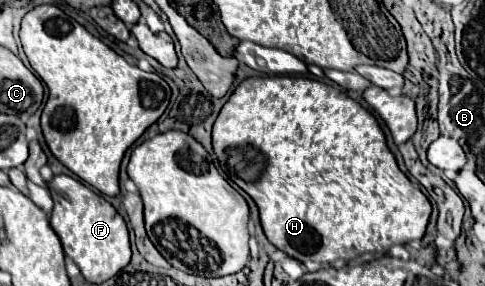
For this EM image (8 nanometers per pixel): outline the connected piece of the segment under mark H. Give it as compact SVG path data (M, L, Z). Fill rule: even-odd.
M255 76L243 80L213 124L213 152L223 172L245 190L259 208L267 240L299 262L355 260L363 252L421 240L431 204L413 188L387 148L375 116L337 86L305 76Z

